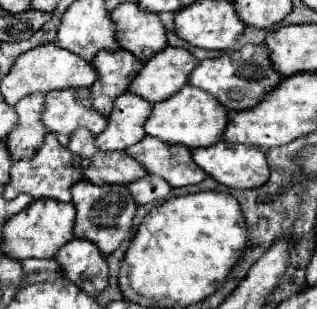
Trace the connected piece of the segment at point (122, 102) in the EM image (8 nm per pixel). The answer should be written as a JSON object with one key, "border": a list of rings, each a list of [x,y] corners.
{"border":[[[125,92],[115,100],[115,110],[109,114],[109,126],[95,138],[99,150],[127,150],[145,138],[145,122],[153,112],[151,102],[133,92]]]}

